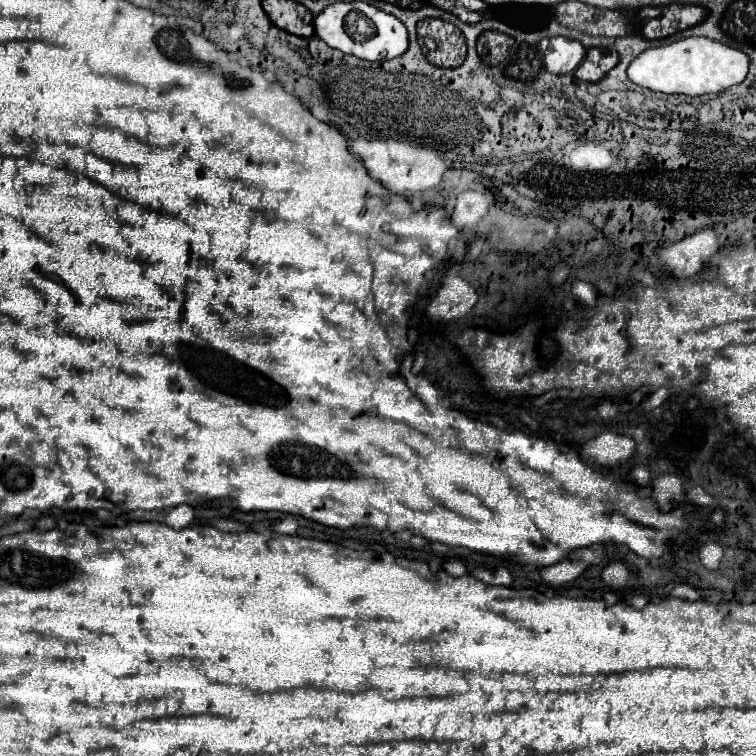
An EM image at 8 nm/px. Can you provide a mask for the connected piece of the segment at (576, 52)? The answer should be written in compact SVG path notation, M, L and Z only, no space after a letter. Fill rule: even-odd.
M550 37L542 41L542 51L546 57L546 69L556 75L572 73L582 59L586 57L586 49L582 43L568 37Z

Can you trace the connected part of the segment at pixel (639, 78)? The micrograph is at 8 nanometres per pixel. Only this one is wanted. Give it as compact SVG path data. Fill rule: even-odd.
M686 37L670 45L646 49L632 65L628 67L628 77L652 91L658 93L684 93L684 95L706 95L720 93L732 85L740 85L750 67L750 57L734 47L728 47L720 41L708 37Z

